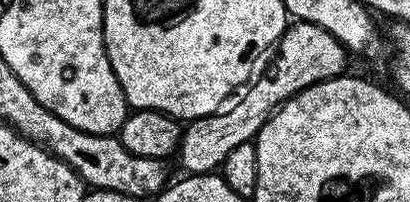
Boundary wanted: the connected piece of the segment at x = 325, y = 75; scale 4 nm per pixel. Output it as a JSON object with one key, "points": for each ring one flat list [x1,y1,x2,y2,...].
{"points":[[292,21,279,41,273,47,275,59,267,67,260,69,242,88,235,91,220,109,215,110,204,118,192,118,186,123,179,140,177,159,184,166,188,175,209,174,218,171,223,165,225,156,237,148,237,144,245,144,252,141,259,129,267,122,267,119,279,109,283,103,289,101,294,94,300,94,305,88,309,88,318,82,324,82,330,78,340,77,347,66,349,52,337,40,337,36,329,36,325,28,317,28,317,24]]}

